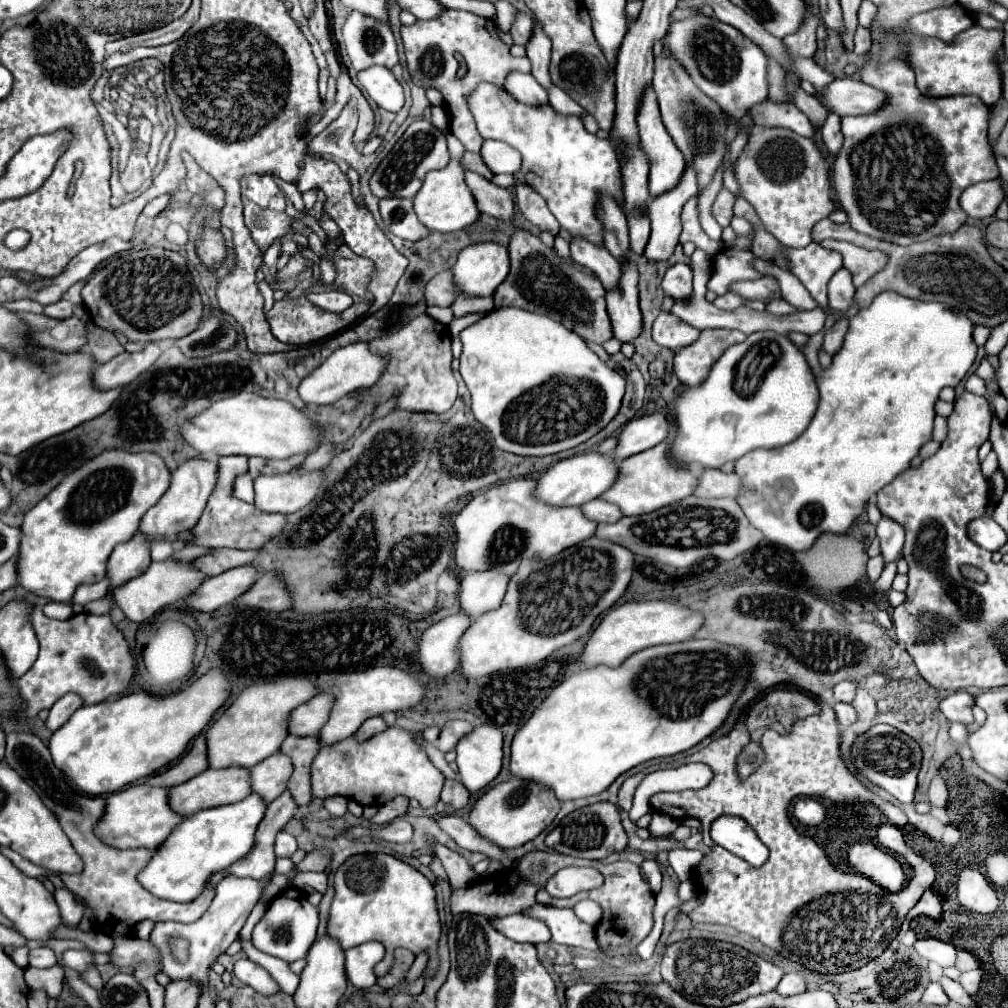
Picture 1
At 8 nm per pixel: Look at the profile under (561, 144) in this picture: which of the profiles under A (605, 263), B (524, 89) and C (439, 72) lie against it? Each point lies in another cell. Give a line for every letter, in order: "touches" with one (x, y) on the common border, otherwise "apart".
A: touches (587, 238)
B: touches (522, 102)
C: touches (469, 105)

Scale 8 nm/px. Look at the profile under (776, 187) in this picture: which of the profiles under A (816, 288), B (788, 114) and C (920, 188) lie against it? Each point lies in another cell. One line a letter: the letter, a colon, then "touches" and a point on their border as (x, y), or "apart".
A: touches (798, 247)
B: touches (783, 126)
C: touches (830, 179)

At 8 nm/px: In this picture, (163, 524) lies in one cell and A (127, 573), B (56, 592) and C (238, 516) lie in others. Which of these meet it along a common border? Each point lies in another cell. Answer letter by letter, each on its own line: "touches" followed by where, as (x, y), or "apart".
A: touches (144, 534)
B: touches (155, 503)
C: touches (209, 495)

